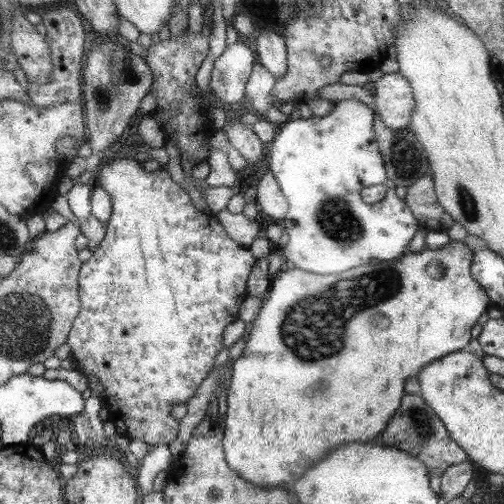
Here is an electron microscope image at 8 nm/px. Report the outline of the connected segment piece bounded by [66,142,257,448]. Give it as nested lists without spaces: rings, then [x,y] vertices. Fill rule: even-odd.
[[[131,144],[124,149],[115,149],[109,156],[99,172],[97,184],[104,187],[114,201],[114,212],[110,224],[108,224],[108,234],[102,243],[102,248],[96,251],[93,256],[84,264],[81,272],[81,298],[83,299],[83,309],[76,319],[74,331],[71,338],[66,339],[72,346],[73,360],[80,371],[84,374],[95,375],[98,381],[106,388],[107,406],[112,410],[117,420],[117,428],[120,435],[124,435],[126,440],[141,440],[151,448],[159,444],[175,445],[175,440],[179,436],[180,422],[176,420],[171,410],[174,405],[187,403],[199,391],[202,382],[206,380],[212,371],[212,366],[216,355],[225,348],[223,344],[223,333],[232,322],[239,319],[238,312],[244,300],[246,300],[246,282],[248,276],[256,264],[256,258],[249,247],[238,244],[228,236],[222,224],[216,220],[214,214],[204,214],[194,206],[188,193],[172,180],[166,171],[148,172],[144,168],[144,162],[139,162],[134,158],[138,150],[142,149],[142,144]]]

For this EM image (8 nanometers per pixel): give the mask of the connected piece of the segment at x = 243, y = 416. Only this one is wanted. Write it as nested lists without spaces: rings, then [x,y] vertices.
[[[467,237],[464,241],[453,240],[446,247],[438,250],[424,249],[419,253],[406,254],[395,261],[380,262],[378,264],[364,264],[354,270],[346,270],[344,274],[312,274],[299,268],[283,268],[276,276],[272,277],[271,285],[266,293],[264,305],[254,319],[250,338],[246,342],[246,348],[238,360],[232,366],[230,388],[228,390],[228,409],[224,419],[225,431],[223,438],[224,456],[226,463],[230,464],[241,478],[248,482],[256,483],[261,487],[276,487],[282,482],[298,480],[312,464],[320,462],[326,454],[336,450],[344,442],[352,440],[372,440],[376,438],[394,412],[400,408],[400,400],[403,402],[404,384],[406,378],[419,376],[426,365],[447,357],[448,354],[459,353],[462,348],[472,340],[470,330],[476,325],[478,318],[490,308],[491,298],[487,290],[472,278],[471,264],[474,253],[472,249],[482,246],[480,242]]]

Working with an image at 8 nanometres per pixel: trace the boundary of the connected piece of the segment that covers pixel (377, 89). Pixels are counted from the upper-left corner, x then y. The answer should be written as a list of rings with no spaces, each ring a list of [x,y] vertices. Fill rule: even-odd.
[[[400,72],[386,73],[372,87],[374,110],[382,118],[382,123],[392,131],[409,129],[415,114],[417,99],[414,88]]]

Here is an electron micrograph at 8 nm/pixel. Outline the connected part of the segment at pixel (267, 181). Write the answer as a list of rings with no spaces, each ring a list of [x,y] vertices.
[[[268,171],[257,186],[258,204],[260,204],[258,208],[262,210],[262,214],[271,216],[276,222],[286,217],[290,203],[275,175]]]

